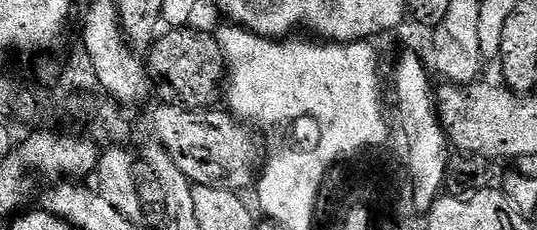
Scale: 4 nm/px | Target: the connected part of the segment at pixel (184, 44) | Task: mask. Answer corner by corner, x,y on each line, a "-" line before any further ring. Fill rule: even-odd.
193,26
174,28
158,35
147,53
147,71
154,85
161,84
165,96
173,96
172,103
190,110
209,110
223,96
223,81
227,76
221,47
216,35
196,32
-
149,59
149,60
148,60

